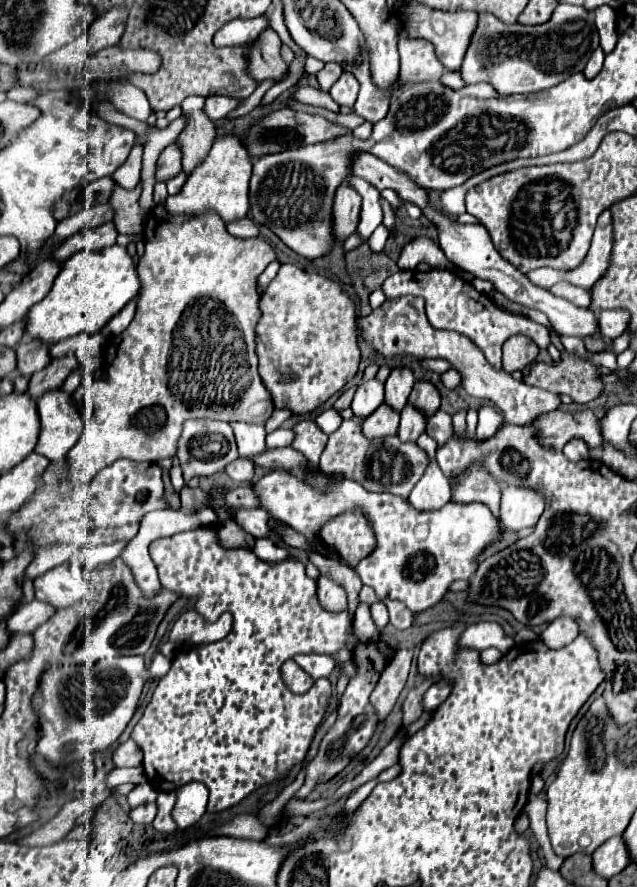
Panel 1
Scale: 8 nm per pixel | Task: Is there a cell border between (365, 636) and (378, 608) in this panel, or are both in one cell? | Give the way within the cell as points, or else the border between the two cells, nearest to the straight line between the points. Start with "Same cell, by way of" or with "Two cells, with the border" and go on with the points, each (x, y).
Two cells, with the border (369, 606), (373, 623), (376, 625), (376, 628), (381, 633)

